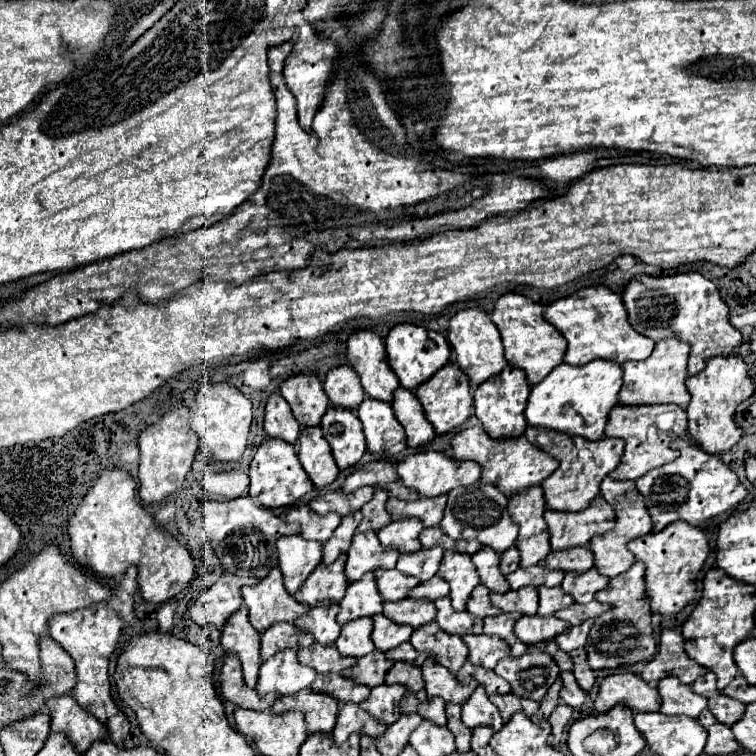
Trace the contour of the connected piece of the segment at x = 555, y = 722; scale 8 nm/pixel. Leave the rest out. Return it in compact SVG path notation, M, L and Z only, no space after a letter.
M560 704L560 706L556 706L556 710L550 714L548 722L550 722L550 726L552 726L552 738L554 738L554 740L560 740L560 738L564 736L564 730L566 730L566 726L568 726L570 720L572 720L572 712L574 712L574 710L570 710L568 706Z

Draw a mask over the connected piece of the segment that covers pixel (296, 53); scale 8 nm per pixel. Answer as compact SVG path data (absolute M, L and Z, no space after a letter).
M307 21L301 24L299 31L298 42L292 48L290 56L286 58L286 66L284 66L284 78L288 82L290 92L296 96L296 106L298 106L298 116L300 116L300 124L304 130L310 130L312 118L316 114L316 110L322 104L324 98L324 88L326 88L326 80L330 80L332 72L334 72L334 56L336 54L336 46L328 40L320 40L318 38L318 30L311 27Z

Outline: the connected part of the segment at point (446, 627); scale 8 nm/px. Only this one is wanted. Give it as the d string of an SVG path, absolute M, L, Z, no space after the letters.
M440 598L436 602L436 610L438 610L436 622L444 632L456 634L456 636L482 634L482 620L476 618L476 616L470 616L466 610L464 612L454 612L448 598Z

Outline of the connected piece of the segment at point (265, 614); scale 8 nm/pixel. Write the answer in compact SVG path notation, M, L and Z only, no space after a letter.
M274 568L254 588L242 588L244 604L248 606L250 624L262 634L272 624L294 622L298 616L308 612L308 606L298 604L282 584L282 572Z

